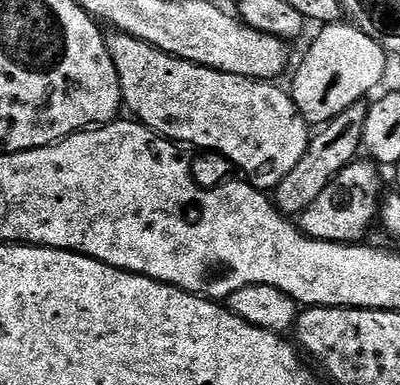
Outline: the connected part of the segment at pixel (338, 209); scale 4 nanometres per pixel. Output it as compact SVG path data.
M356 159L324 191L320 191L316 203L312 203L300 215L300 228L307 237L321 241L349 239L358 243L380 217L380 198L383 196L382 177L379 166L369 159Z

